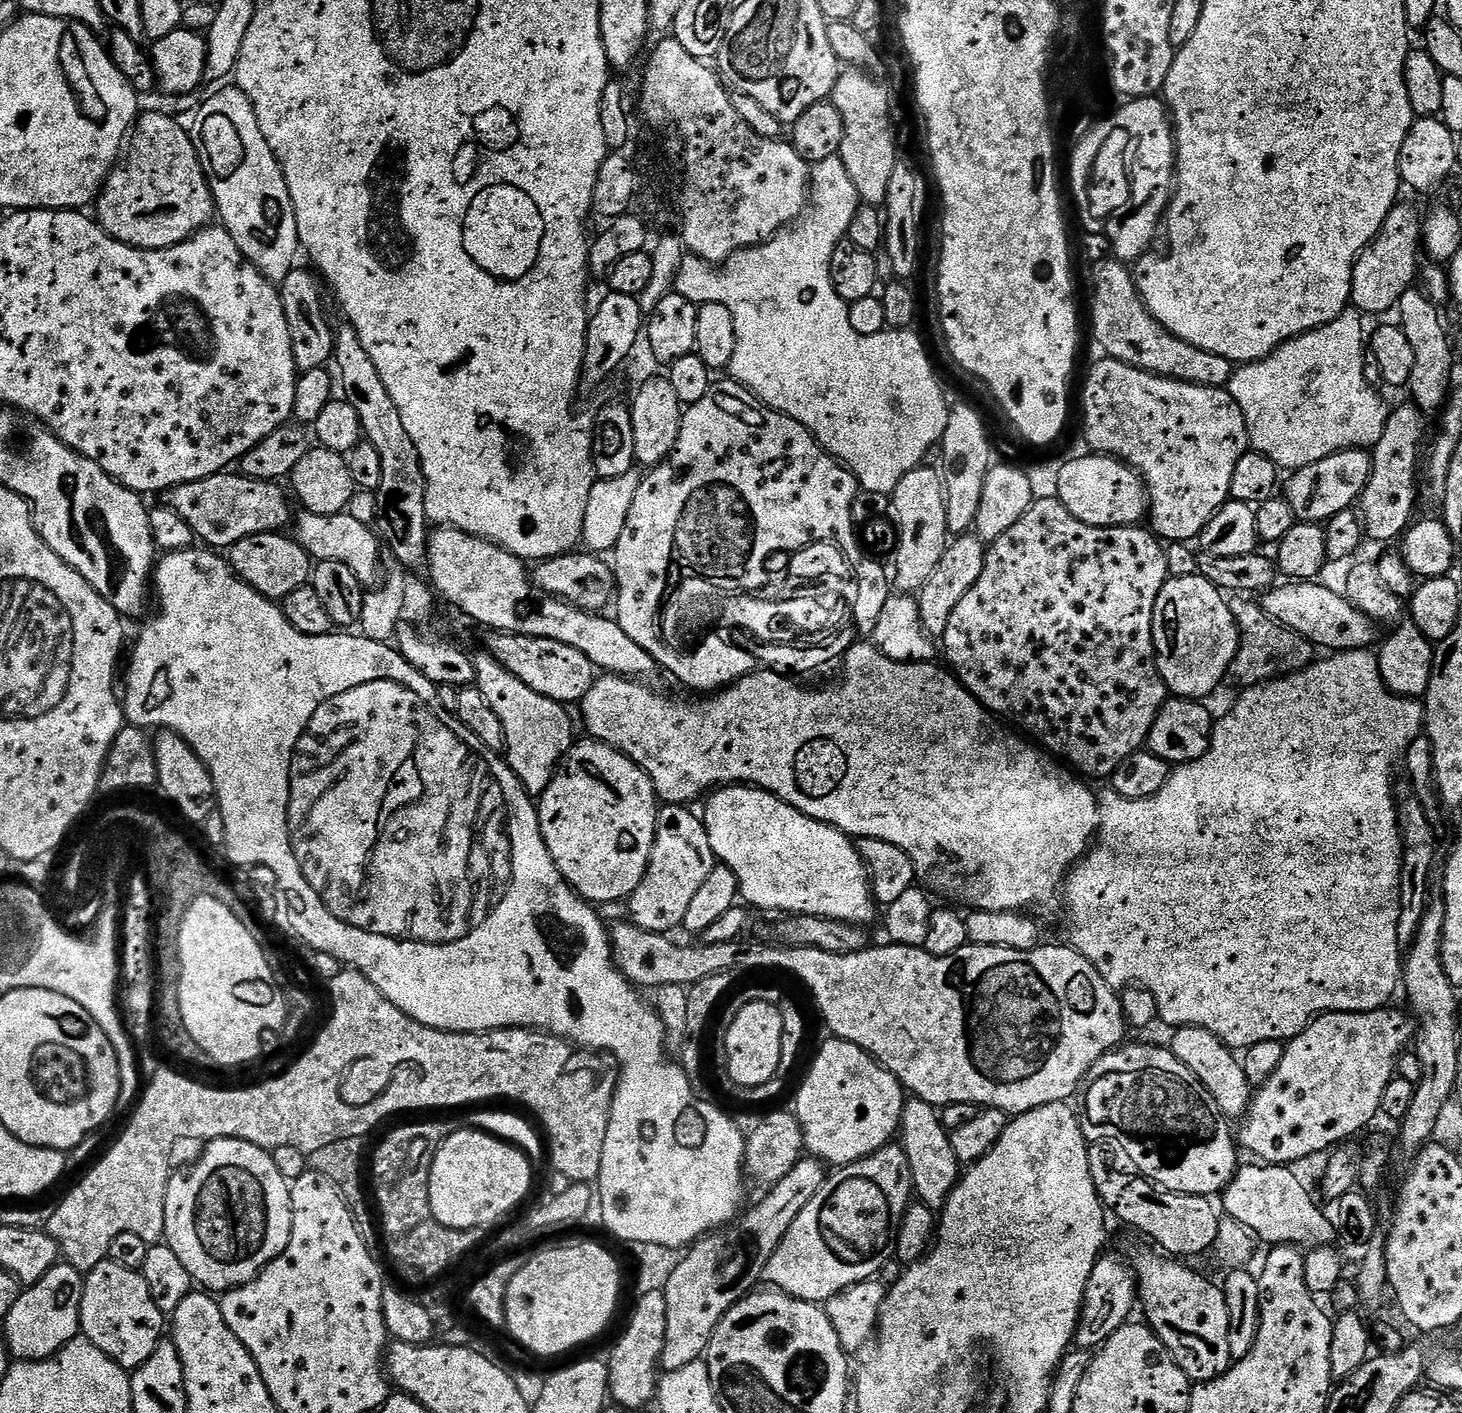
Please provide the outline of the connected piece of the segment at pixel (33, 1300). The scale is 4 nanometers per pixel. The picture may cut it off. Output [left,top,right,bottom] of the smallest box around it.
[2,1262,84,1361]

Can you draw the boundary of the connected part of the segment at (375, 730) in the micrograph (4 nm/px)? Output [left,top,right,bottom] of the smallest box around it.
[288,680,514,944]

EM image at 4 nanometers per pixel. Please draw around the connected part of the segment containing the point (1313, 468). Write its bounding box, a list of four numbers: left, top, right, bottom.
[1282,448,1372,525]

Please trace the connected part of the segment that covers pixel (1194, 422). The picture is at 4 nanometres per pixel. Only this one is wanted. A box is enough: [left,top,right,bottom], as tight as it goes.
[1084,358,1249,542]

